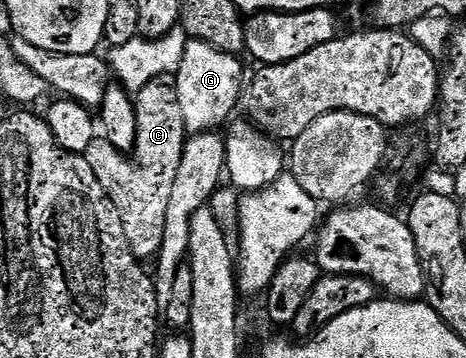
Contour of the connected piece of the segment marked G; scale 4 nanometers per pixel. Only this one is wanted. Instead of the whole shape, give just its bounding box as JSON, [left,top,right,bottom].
[176,40,244,135]

